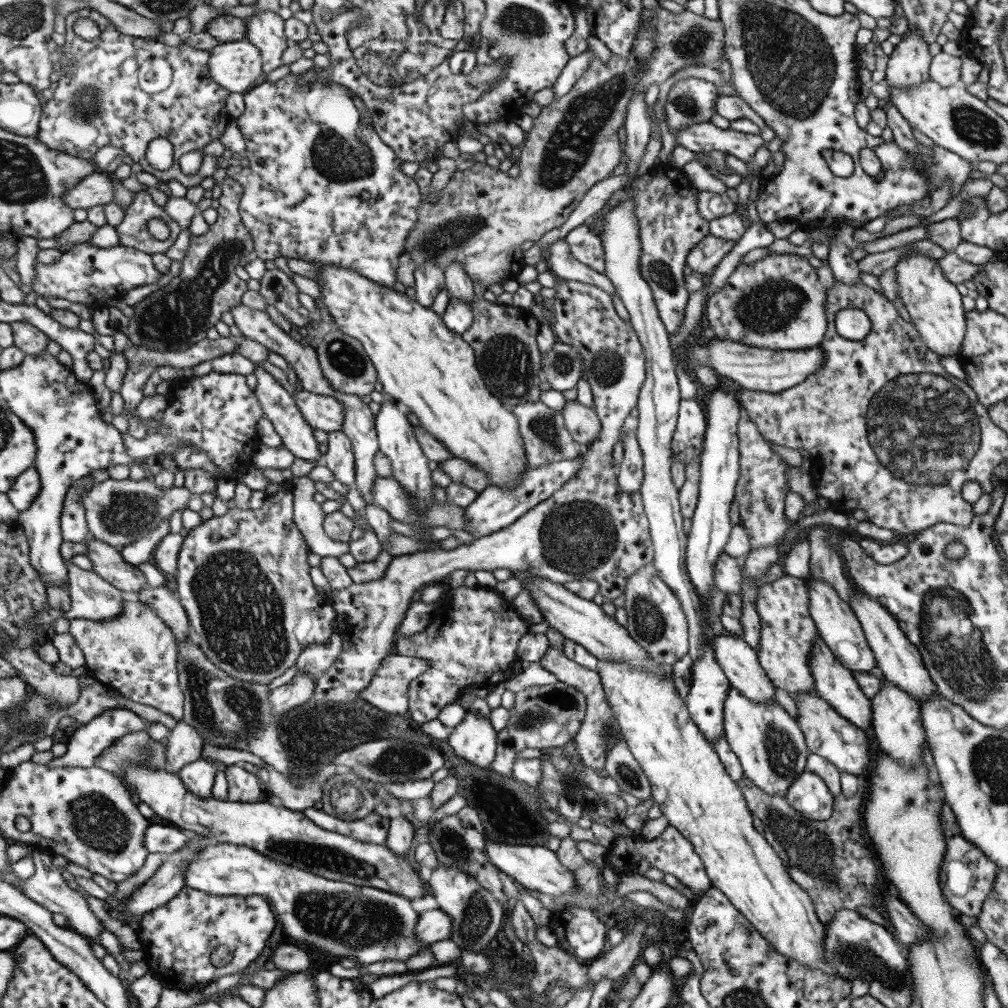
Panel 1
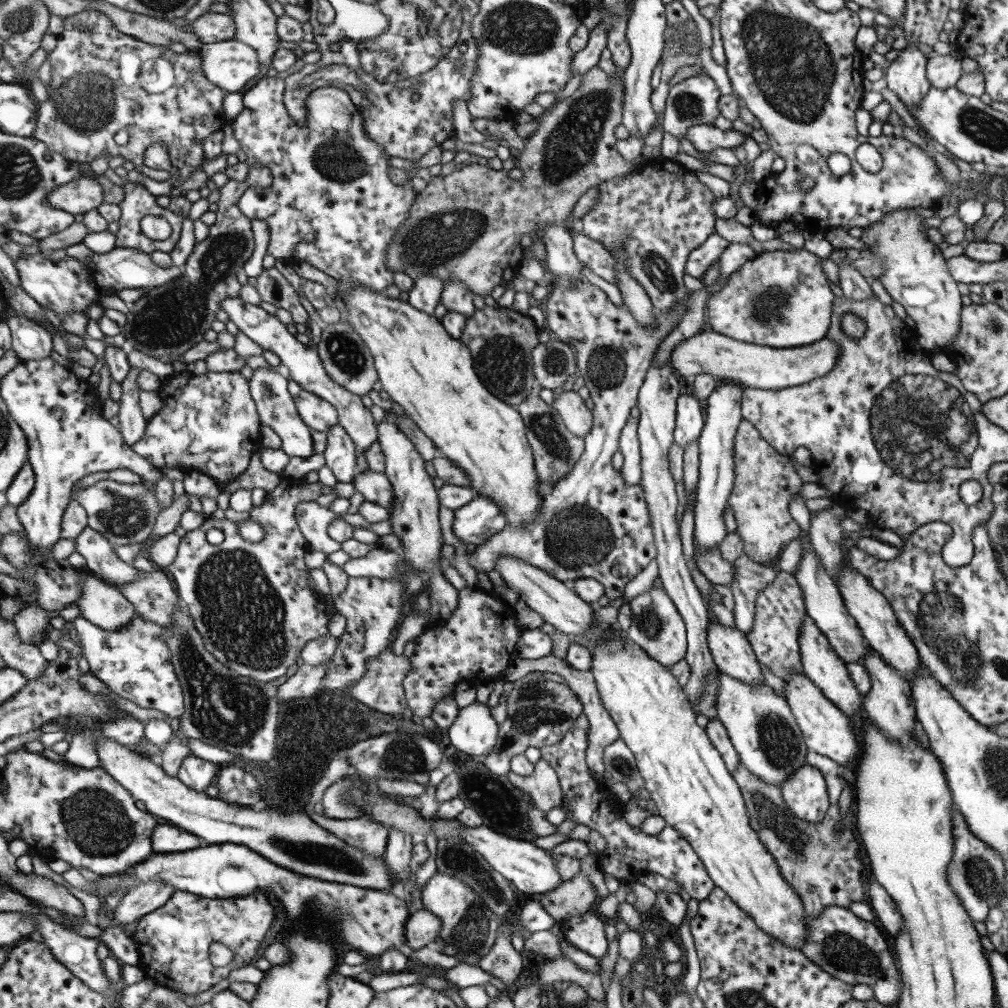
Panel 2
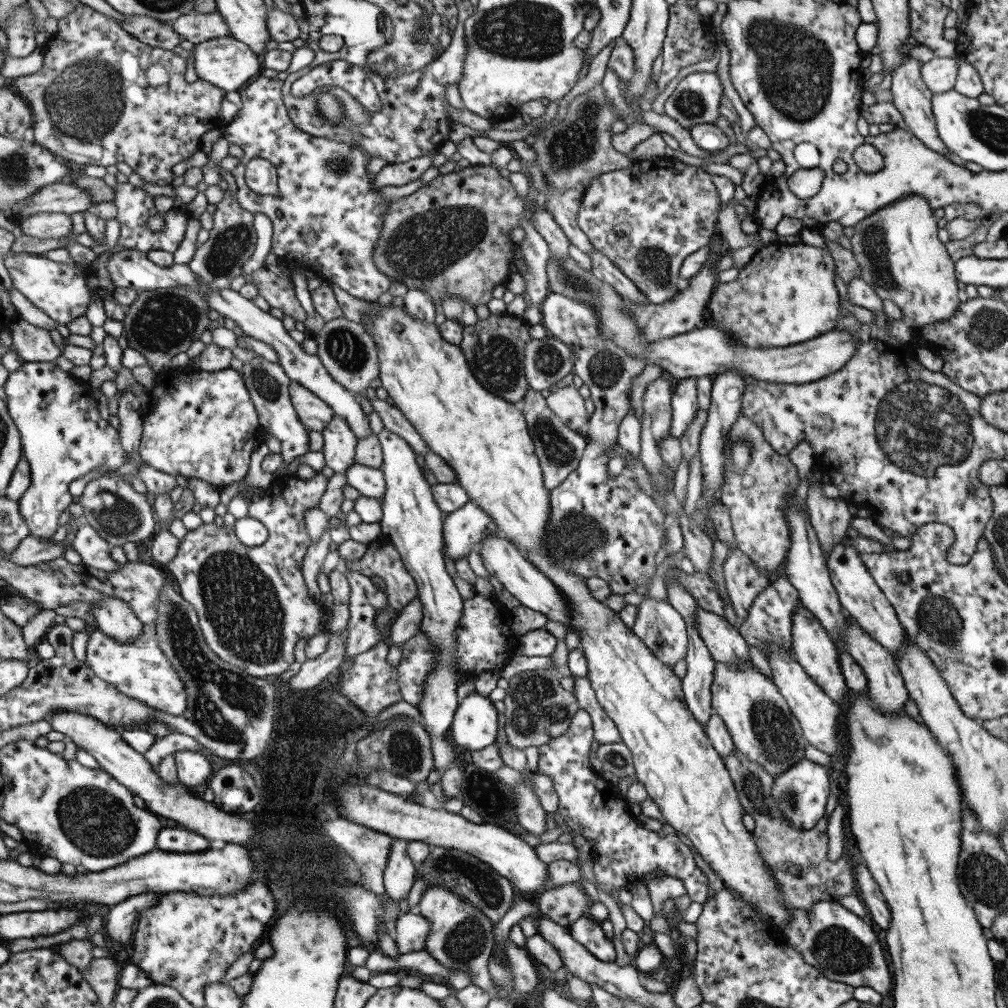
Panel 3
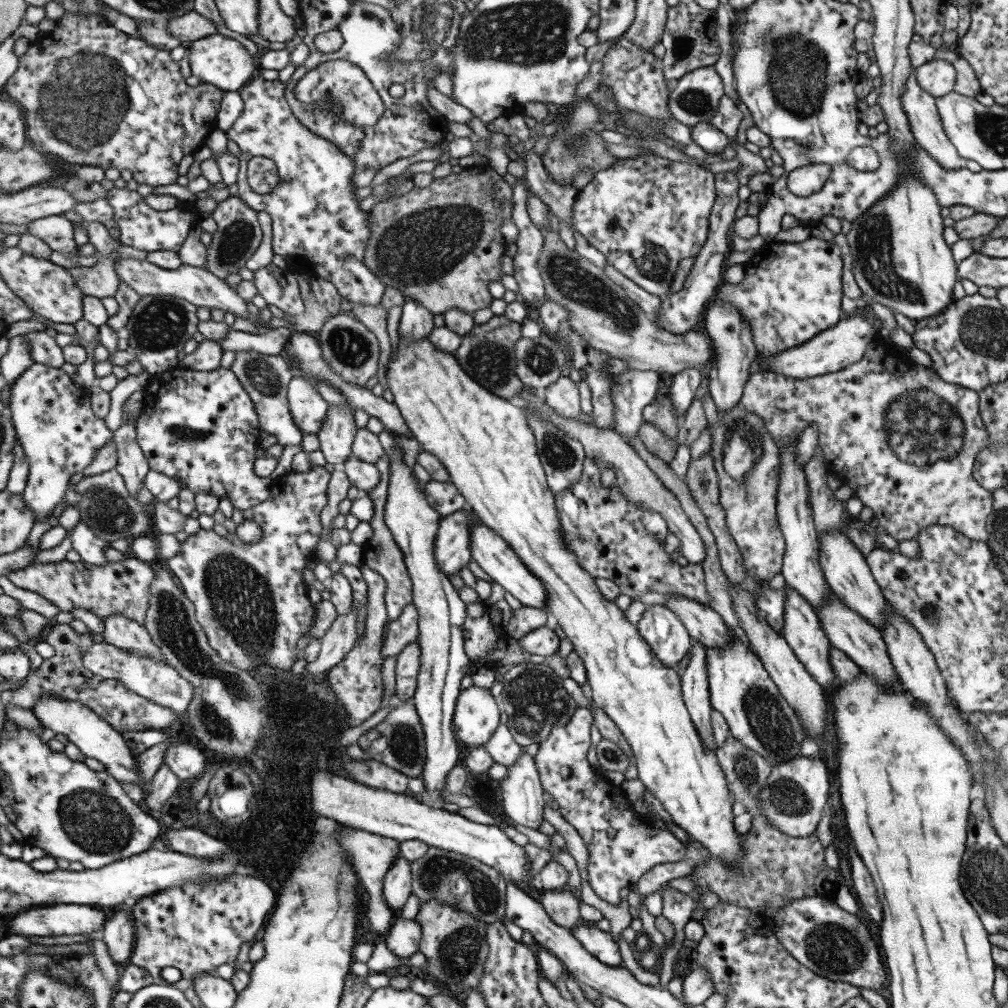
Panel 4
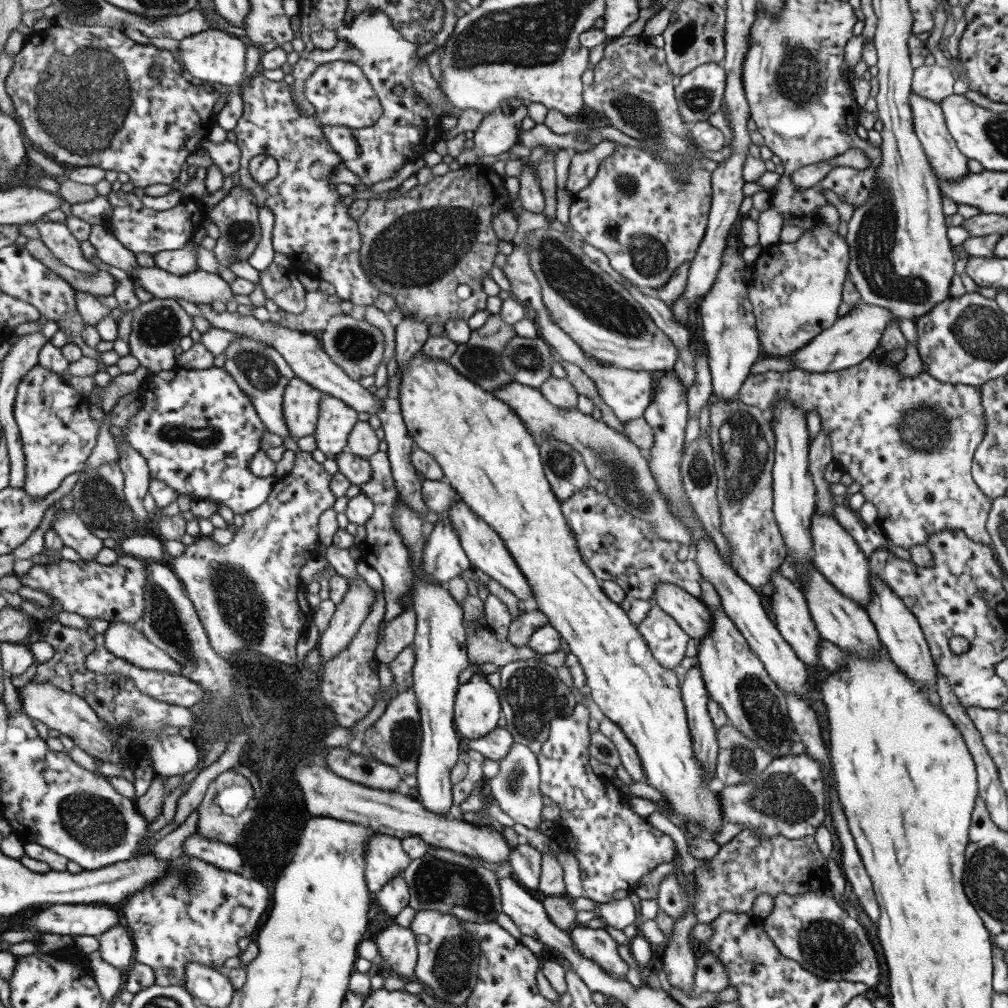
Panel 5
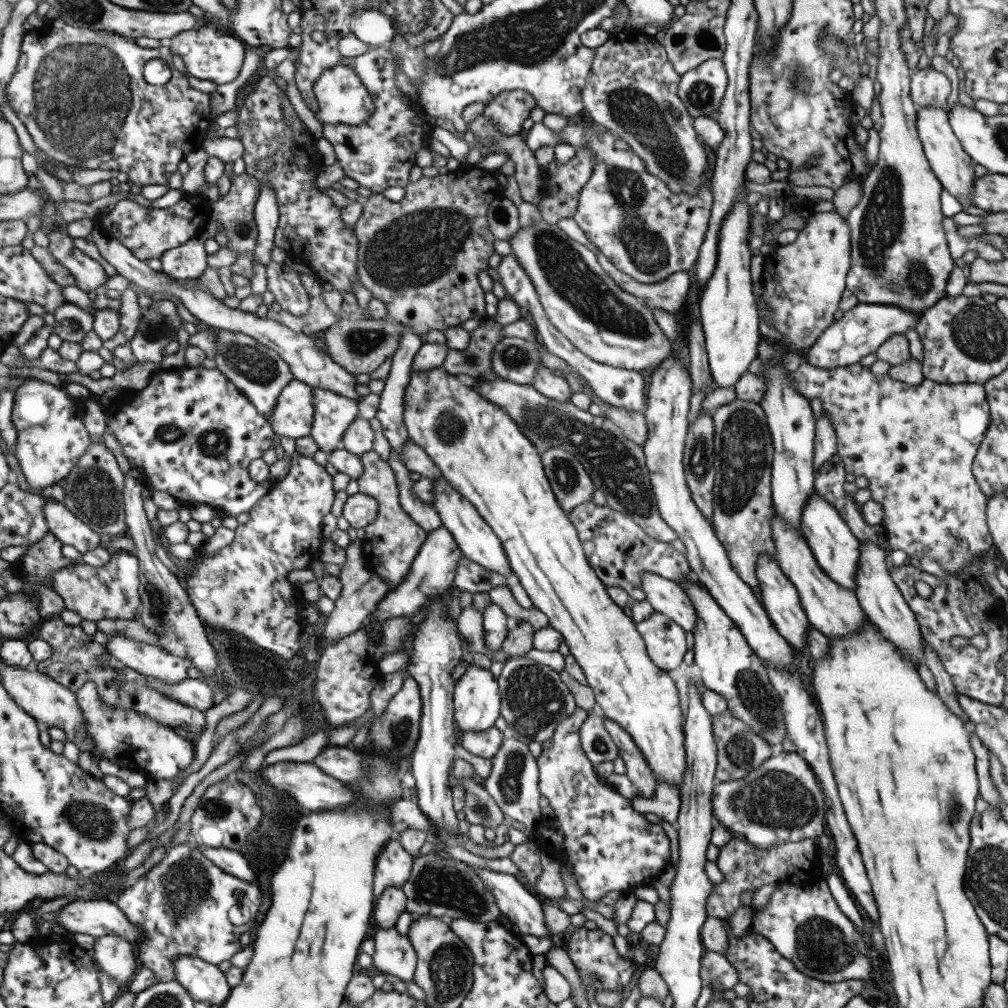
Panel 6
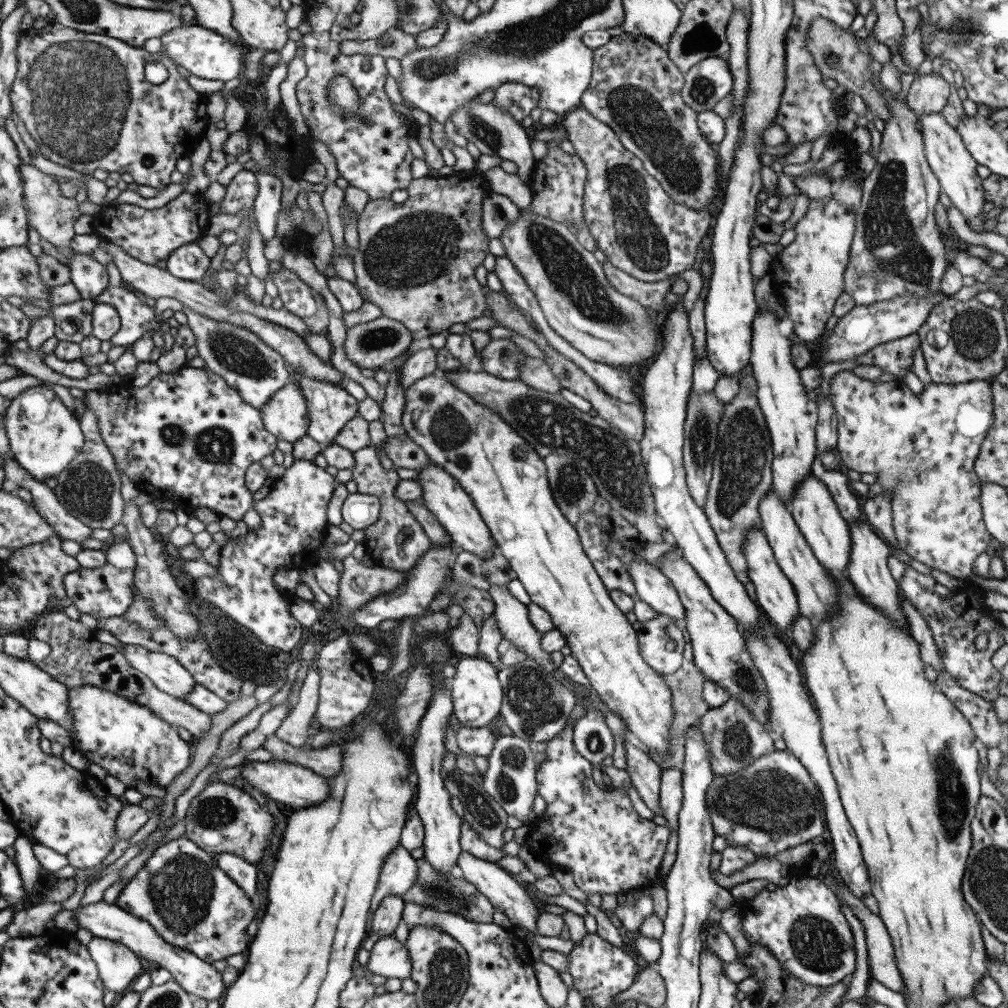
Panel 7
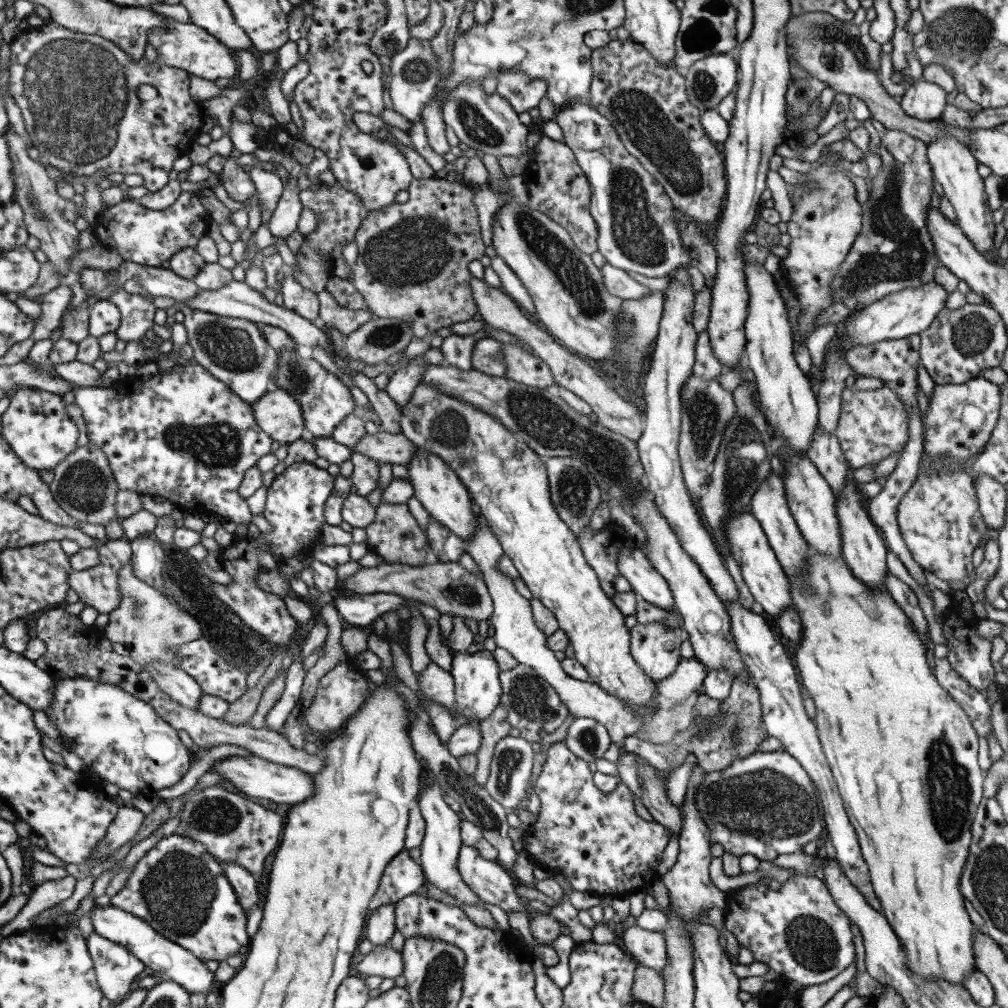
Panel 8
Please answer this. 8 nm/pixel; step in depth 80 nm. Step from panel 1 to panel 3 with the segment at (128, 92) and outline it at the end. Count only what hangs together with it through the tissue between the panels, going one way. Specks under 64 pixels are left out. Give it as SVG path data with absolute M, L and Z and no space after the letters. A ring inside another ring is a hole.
M79 3L75 12L59 20L59 30L38 50L43 52L45 59L41 70L14 77L12 86L31 104L35 142L64 161L99 166L125 162L144 182L167 186L175 178L173 166L201 150L201 138L209 130L223 130L221 110L226 90L199 78L193 83L187 82L185 58L139 41L133 34L124 32L117 20L103 16L85 4ZM153 64L160 64L167 70L166 84L153 86L149 82L147 74Z

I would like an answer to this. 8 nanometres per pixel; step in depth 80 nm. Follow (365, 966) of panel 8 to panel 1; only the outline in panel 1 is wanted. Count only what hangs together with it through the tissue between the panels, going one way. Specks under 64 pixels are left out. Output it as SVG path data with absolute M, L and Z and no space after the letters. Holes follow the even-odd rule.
M429 909L418 914L413 933L421 943L435 943L449 938L450 918L438 909Z

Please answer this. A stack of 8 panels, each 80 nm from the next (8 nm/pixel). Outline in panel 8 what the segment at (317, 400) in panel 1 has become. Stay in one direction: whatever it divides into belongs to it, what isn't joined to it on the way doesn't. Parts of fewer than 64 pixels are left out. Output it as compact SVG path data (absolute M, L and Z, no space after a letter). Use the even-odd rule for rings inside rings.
M271 390L251 405L261 428L280 444L290 444L308 435L303 406L291 391Z

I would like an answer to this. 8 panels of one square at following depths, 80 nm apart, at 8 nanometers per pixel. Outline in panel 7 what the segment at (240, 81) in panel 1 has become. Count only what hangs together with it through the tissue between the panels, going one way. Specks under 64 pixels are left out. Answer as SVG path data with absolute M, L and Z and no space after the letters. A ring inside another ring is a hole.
M191 23L181 26L177 30L169 30L160 38L162 49L169 55L171 61L183 66L186 70L199 78L207 80L222 80L229 82L237 77L242 77L245 65L245 50L243 45L221 36L216 31Z

